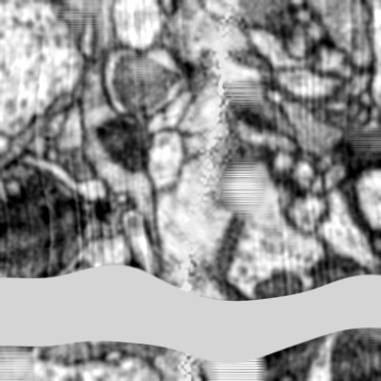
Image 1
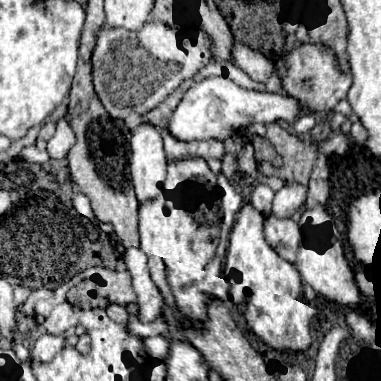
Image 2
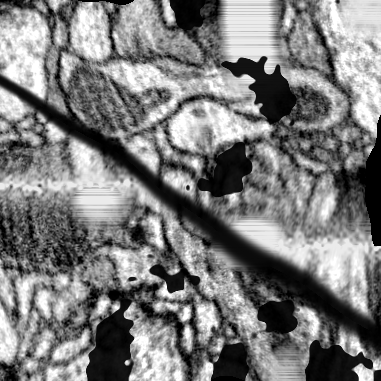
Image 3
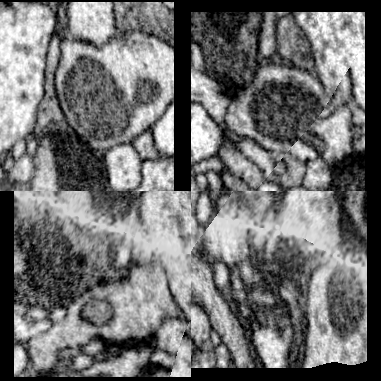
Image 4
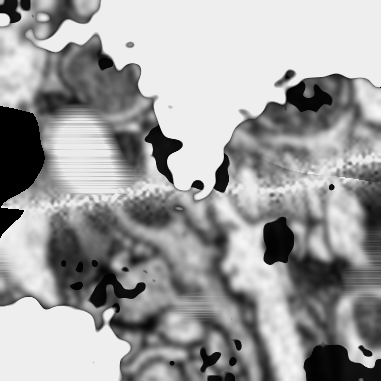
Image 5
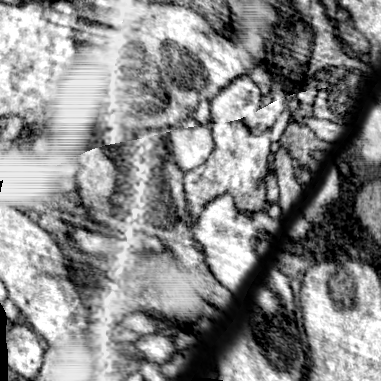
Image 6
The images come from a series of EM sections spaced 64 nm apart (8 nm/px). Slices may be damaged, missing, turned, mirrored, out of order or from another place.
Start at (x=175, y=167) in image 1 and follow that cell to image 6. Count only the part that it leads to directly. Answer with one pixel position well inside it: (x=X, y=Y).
(x=191, y=146)

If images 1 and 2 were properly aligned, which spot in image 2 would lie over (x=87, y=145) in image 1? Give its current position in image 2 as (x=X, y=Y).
(x=79, y=148)

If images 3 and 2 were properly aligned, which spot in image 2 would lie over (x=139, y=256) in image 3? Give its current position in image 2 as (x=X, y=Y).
(x=119, y=279)

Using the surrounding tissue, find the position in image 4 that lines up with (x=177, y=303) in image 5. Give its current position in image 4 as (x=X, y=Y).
(x=173, y=319)

